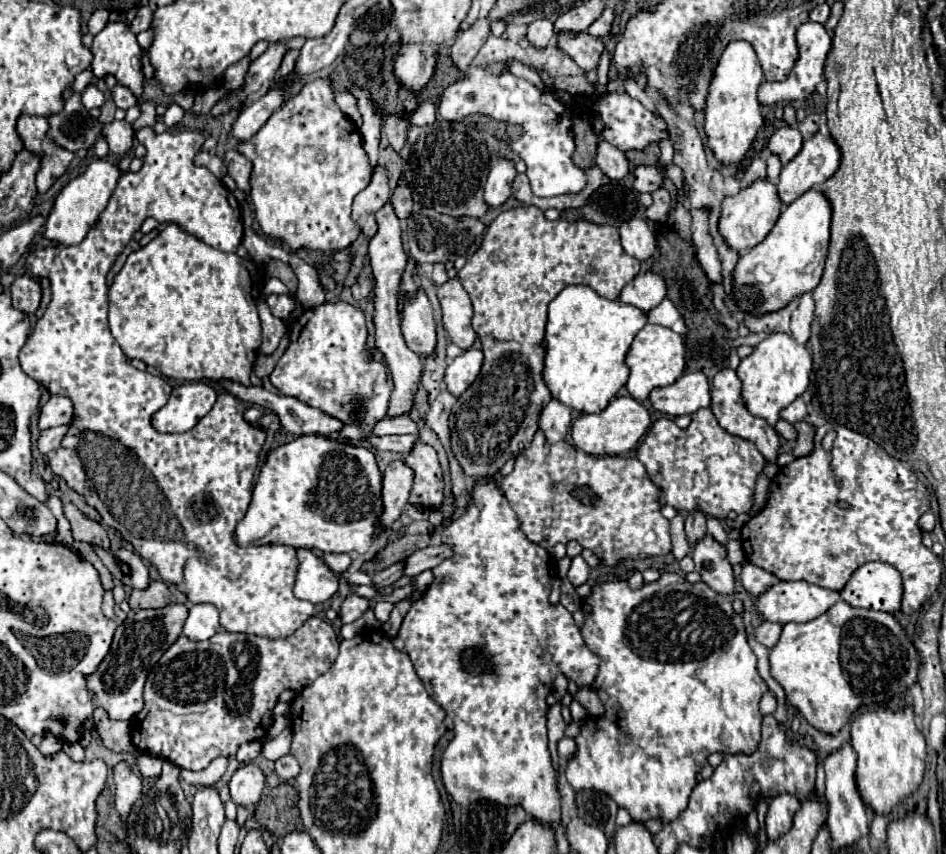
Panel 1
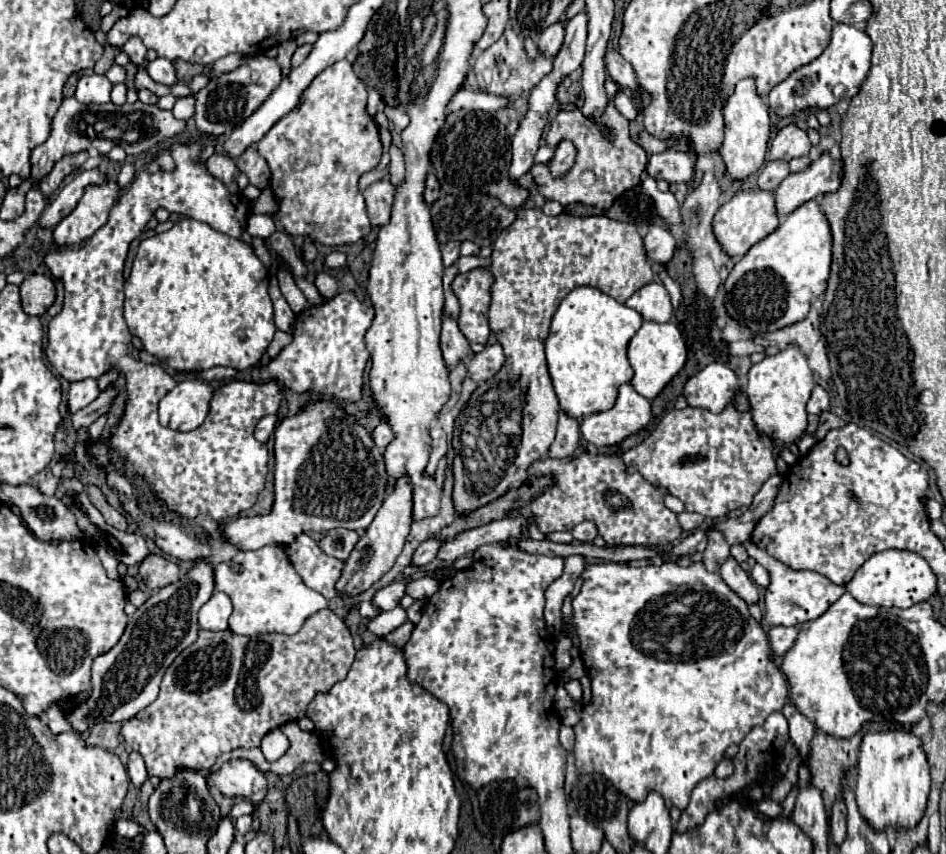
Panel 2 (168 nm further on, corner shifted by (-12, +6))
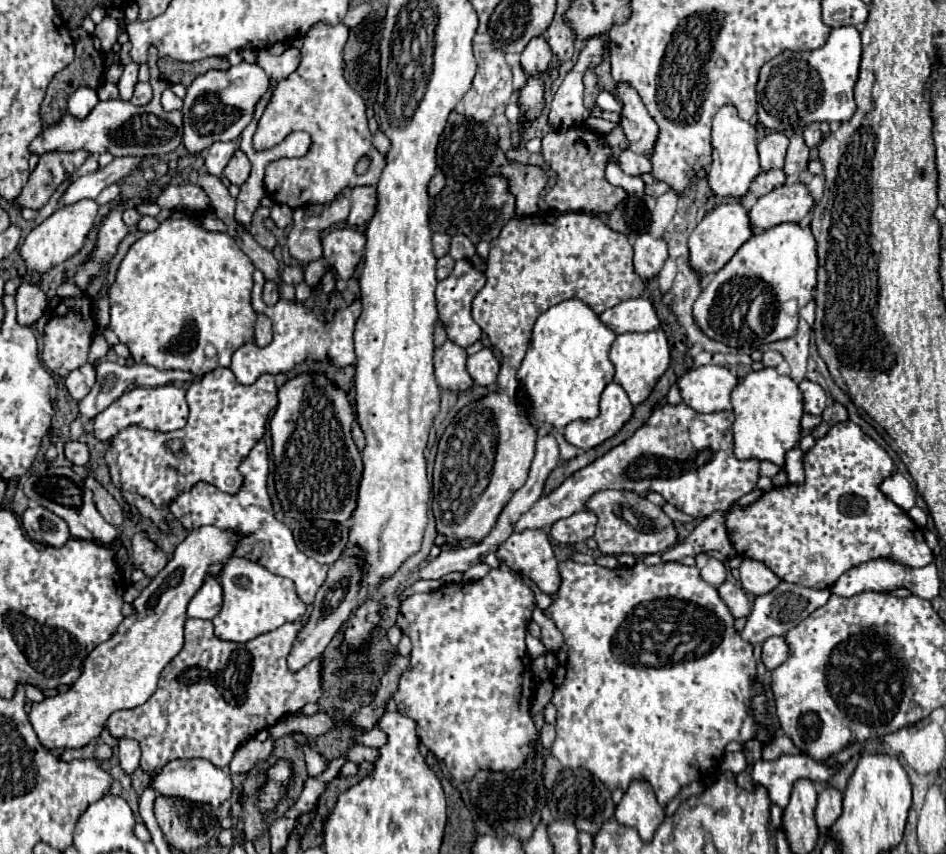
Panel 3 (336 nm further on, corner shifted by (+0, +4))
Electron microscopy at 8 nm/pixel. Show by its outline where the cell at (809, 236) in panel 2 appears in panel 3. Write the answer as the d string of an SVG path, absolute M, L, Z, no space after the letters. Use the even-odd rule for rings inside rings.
M779 224L753 234L721 272L713 276L693 306L699 330L731 348L755 350L797 332L799 310L813 298L817 284L817 252L811 228Z

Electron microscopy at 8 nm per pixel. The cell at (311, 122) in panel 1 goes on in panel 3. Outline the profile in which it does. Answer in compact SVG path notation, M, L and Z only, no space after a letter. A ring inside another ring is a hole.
M315 24L303 38L299 68L273 88L271 100L257 122L257 132L253 136L253 148L257 152L273 148L295 130L305 130L313 138L307 156L279 158L267 164L263 182L267 196L277 204L287 204L289 208L327 204L347 186L376 187L381 170L385 168L385 156L371 144L365 102L343 78L343 46L347 36L349 28L343 24ZM361 156L369 156L373 164L367 174L357 176L355 164Z

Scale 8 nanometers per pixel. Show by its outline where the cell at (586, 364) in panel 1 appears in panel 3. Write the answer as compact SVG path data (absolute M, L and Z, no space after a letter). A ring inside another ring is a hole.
M571 298L545 310L533 326L527 354L517 370L523 394L521 404L527 406L527 414L555 428L565 428L575 420L595 418L599 414L599 396L615 374L609 360L613 340L615 334L581 300Z

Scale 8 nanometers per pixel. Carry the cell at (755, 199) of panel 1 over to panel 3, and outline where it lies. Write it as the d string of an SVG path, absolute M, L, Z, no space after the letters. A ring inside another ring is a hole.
M725 202L717 208L713 208L693 230L693 234L689 236L689 266L693 268L693 272L705 276L705 274L715 274L719 272L731 258L733 254L753 236L751 224L749 224L749 216L745 212L745 208L737 202Z

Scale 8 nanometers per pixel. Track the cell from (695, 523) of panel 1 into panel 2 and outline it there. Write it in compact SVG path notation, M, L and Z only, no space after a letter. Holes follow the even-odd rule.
M707 528L707 548L703 552L703 564L709 572L719 572L721 562L725 562L729 558L729 544L723 536L723 532L715 530L715 528Z

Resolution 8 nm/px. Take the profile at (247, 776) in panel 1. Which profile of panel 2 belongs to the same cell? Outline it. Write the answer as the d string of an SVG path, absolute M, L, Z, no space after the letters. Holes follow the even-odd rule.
M229 760L211 776L213 784L229 798L247 798L253 806L265 800L267 776L249 760Z

